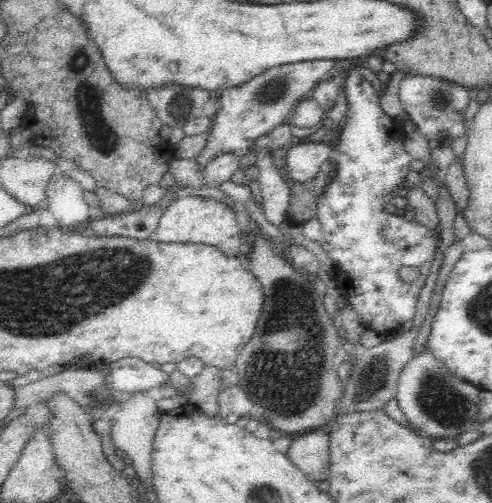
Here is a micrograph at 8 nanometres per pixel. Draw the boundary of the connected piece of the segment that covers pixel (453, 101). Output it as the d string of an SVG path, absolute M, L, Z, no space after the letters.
M407 73L400 82L398 95L405 113L432 146L449 147L459 136L466 134L464 117L470 101L468 91L451 80Z

